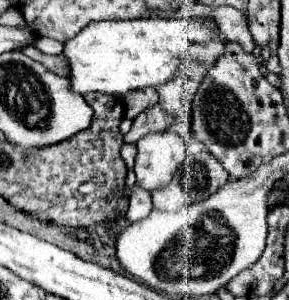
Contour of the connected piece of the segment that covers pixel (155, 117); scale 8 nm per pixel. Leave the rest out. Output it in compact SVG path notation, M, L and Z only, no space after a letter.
M153 104L147 110L143 110L135 120L133 120L133 128L125 134L125 142L137 142L139 138L143 138L149 132L159 132L159 130L167 130L169 124L173 124L173 120L169 120L169 116L165 116L165 112L161 112L161 104Z

